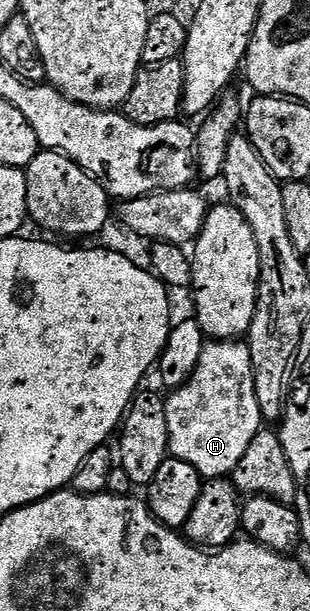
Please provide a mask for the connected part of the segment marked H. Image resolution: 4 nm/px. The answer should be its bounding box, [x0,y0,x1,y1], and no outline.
[166,339,262,480]

